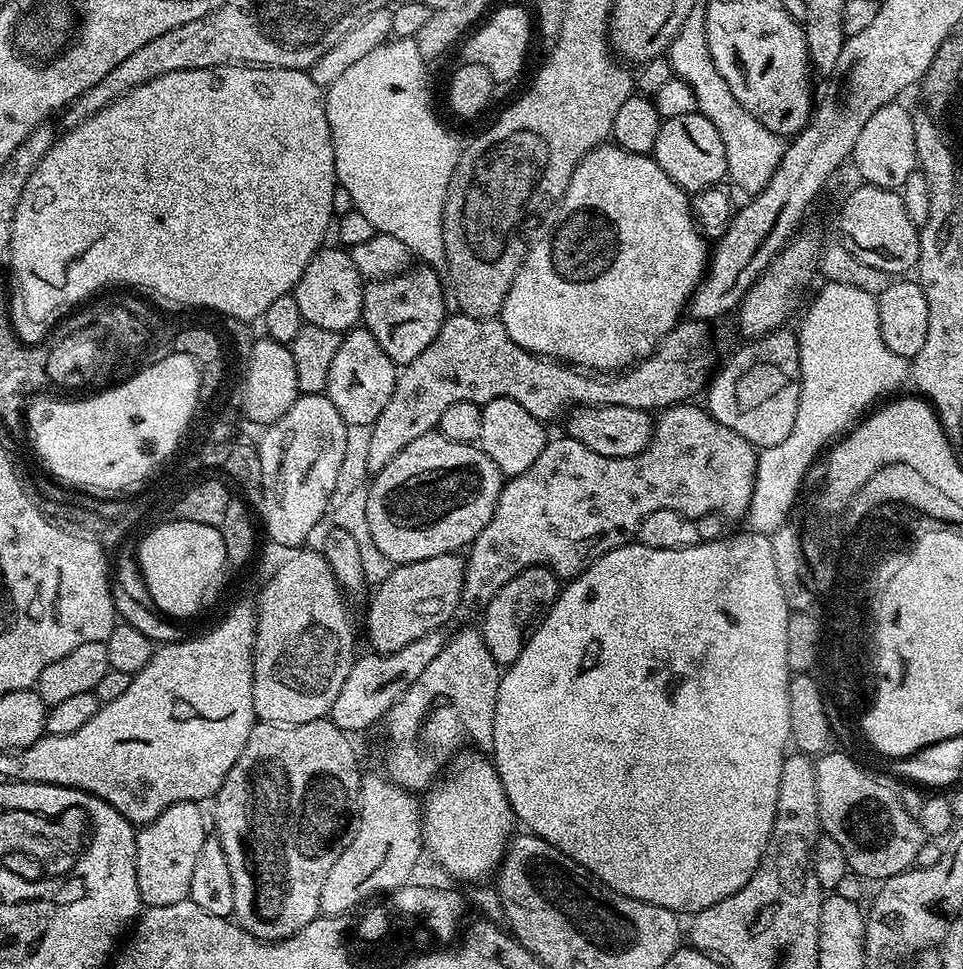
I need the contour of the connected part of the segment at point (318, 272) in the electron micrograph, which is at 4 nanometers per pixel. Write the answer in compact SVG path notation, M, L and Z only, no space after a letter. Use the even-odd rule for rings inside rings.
M325 246L310 258L306 270L302 270L302 278L296 283L294 295L305 324L343 334L361 323L366 280L351 260L350 252L343 247L335 247Z

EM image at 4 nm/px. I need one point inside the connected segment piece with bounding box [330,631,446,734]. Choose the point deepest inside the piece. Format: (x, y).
(376, 682)

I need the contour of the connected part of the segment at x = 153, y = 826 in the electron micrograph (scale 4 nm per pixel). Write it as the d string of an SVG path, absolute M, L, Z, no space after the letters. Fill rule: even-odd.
M178 802L174 806L162 810L162 814L158 814L158 818L154 818L137 831L136 873L138 874L138 894L141 905L161 908L162 906L174 906L174 902L182 902L188 899L194 866L198 854L202 850L202 842L206 839L204 812L200 808L203 807L196 802Z

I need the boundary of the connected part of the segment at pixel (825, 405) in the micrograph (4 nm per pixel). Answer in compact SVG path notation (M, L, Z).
M828 282L823 286L798 327L800 401L794 427L783 442L763 449L756 458L754 494L746 513L747 527L754 532L771 534L789 523L804 475L816 457L910 376L909 361L882 342L876 297L849 284Z

